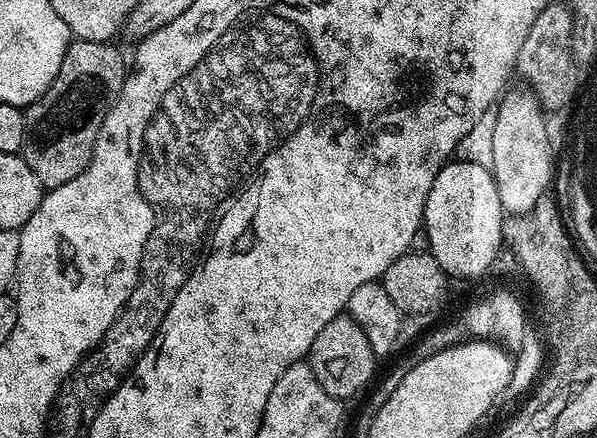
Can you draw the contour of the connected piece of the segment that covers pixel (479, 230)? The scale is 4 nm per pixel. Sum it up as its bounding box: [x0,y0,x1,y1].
[422,161,505,279]

